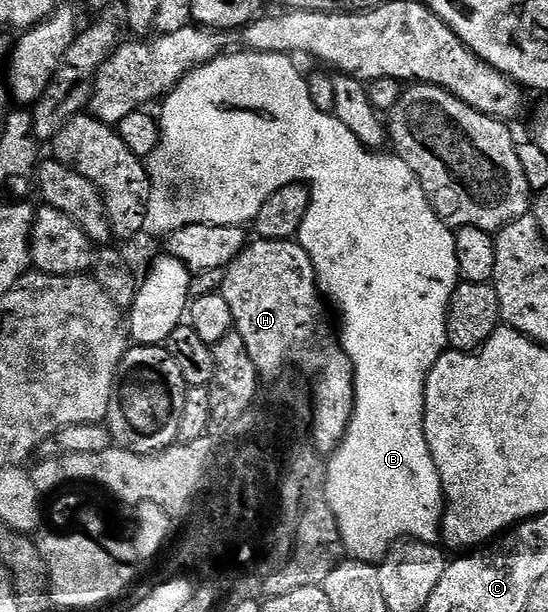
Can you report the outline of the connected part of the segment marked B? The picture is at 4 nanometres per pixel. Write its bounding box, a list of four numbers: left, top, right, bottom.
[144,48,461,564]

